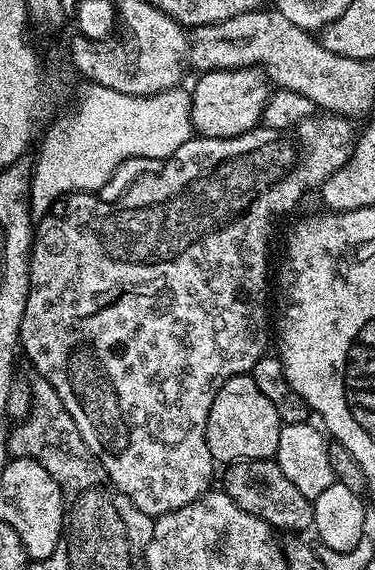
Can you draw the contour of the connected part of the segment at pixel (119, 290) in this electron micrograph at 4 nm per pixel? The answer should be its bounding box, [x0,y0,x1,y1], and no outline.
[18,115,356,519]

